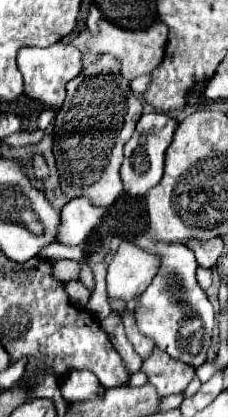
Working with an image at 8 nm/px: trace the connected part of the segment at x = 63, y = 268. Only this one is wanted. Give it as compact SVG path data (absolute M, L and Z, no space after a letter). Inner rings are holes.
M58 260L54 264L54 270L56 270L56 276L62 280L62 282L72 282L72 280L80 280L80 272L82 272L82 266L74 260Z

